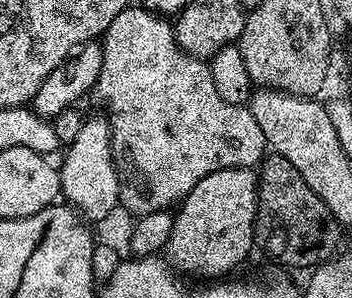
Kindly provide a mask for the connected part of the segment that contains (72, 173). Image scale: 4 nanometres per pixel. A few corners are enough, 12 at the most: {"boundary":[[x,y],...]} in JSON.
{"boundary":[[88,117],[58,167],[66,205],[96,224],[119,206],[106,117]]}

